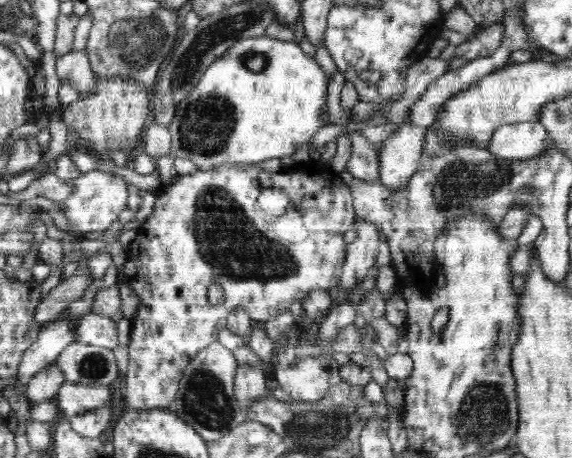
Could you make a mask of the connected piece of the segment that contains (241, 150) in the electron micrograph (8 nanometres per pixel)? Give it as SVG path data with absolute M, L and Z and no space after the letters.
M259 36L259 38L243 38L235 42L217 62L205 70L199 83L193 88L193 91L177 106L175 118L168 124L172 138L172 148L175 157L189 159L200 170L215 169L217 166L229 164L251 165L253 162L269 161L270 159L283 159L286 156L294 155L297 149L304 144L312 141L315 133L323 126L324 116L326 115L327 100L329 100L329 81L327 75L319 67L315 58L309 57L296 42L286 42L269 38L269 36Z

